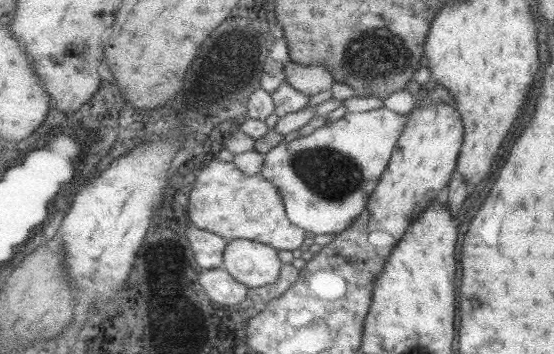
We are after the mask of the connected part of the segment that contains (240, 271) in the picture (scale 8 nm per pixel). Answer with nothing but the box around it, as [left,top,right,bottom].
[224,239,283,287]

